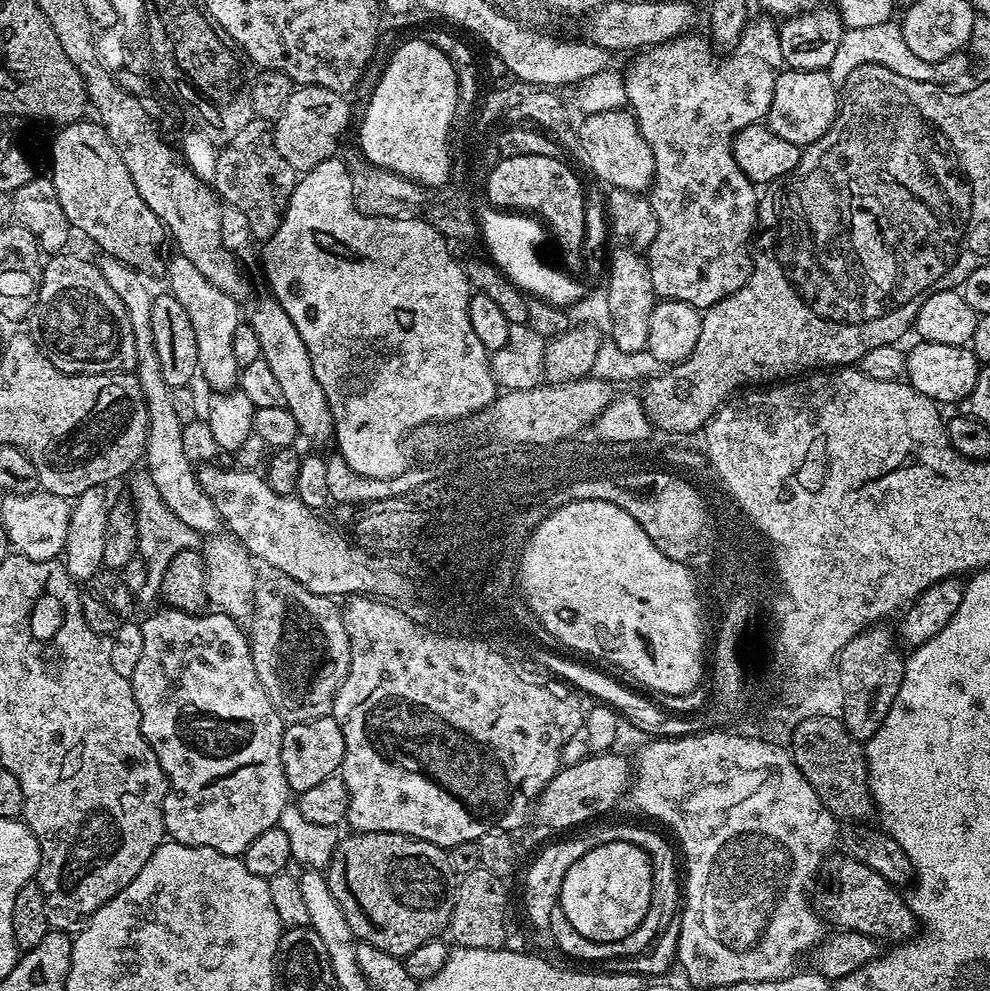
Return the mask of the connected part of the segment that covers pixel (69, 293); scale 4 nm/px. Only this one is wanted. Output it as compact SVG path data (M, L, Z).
M56 254L51 257L52 260L43 265L42 275L40 277L40 291L34 297L34 307L31 309L32 329L30 335L32 341L42 349L46 358L59 372L66 372L69 376L103 376L106 372L132 372L136 366L136 355L134 354L134 329L130 326L130 314L126 314L126 306L122 306L122 298L110 290L110 285L106 283L106 278L102 278L99 267L88 260L83 260L80 256L68 256L69 254Z

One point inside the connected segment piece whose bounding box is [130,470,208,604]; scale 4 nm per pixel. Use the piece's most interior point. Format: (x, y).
(162, 536)

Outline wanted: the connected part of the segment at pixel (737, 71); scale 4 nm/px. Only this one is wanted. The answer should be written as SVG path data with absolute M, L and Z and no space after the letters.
M753 19L744 28L744 33L740 35L740 41L727 53L725 60L716 61L717 53L713 45L707 39L693 34L675 36L673 40L667 40L664 44L656 44L653 48L645 48L639 53L640 56L632 65L628 72L623 73L628 95L627 107L635 116L638 126L642 130L642 138L650 146L654 154L654 174L650 189L650 199L654 206L654 214L658 214L658 234L654 238L652 245L646 250L646 257L650 272L650 281L653 282L653 290L660 300L677 300L686 302L690 306L701 310L711 310L722 298L734 294L748 280L748 275L752 273L752 256L750 255L750 245L754 240L754 229L758 224L758 188L738 170L738 162L734 162L732 153L732 138L737 136L746 126L759 124L765 119L770 110L770 102L774 98L774 82L781 71L784 59L780 49L780 30L771 19Z

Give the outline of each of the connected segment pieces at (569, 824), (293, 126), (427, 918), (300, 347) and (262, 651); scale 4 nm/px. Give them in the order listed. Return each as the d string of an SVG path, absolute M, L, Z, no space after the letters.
M609 750L599 754L592 754L576 765L561 767L556 773L555 778L544 788L544 792L540 795L540 799L534 805L534 816L537 816L544 824L549 824L552 828L572 828L575 824L584 824L587 820L595 818L599 812L604 812L607 808L612 808L616 804L616 800L620 800L630 788L630 781L634 776L634 768L624 756L619 756L616 750Z
M300 86L277 114L272 130L274 146L278 146L278 154L282 154L298 174L308 172L318 166L318 162L333 159L341 151L340 139L348 128L348 104L344 100L347 99L334 90Z
M357 832L348 834L348 837L345 835L333 852L333 858L328 864L326 875L330 890L334 894L334 898L338 898L338 906L342 906L342 914L346 914L346 922L350 922L350 930L356 935L357 941L370 946L378 946L378 950L386 950L386 954L405 958L412 951L418 949L418 946L422 946L423 943L437 939L441 935L439 932L443 933L447 929L448 919L452 917L454 873L448 861L448 853L445 849L439 848L438 845L425 840L415 840L413 836L403 836L393 832Z
M274 298L256 300L252 309L247 309L246 322L254 326L254 334L258 334L258 343L262 346L262 359L274 373L282 389L284 407L294 414L294 422L298 422L300 436L313 440L316 444L324 444L333 439L334 421L322 386L318 386L318 378L314 378L314 366L310 362L310 354L306 350L306 342L302 342L302 334L290 322L290 314L282 310L282 306Z
M276 574L273 575L273 577L273 580L268 580L265 584L263 581L256 590L256 609L253 610L250 621L250 627L252 627L252 632L250 628L250 643L252 646L252 657L254 658L254 670L258 670L258 678L270 698L274 710L278 710L278 714L284 719L285 725L297 724L298 722L310 722L314 718L322 718L331 713L336 691L340 689L340 683L343 682L348 673L348 667L350 666L350 642L346 634L344 617L341 609L338 607L337 601L333 599L333 597L316 594L290 576Z

